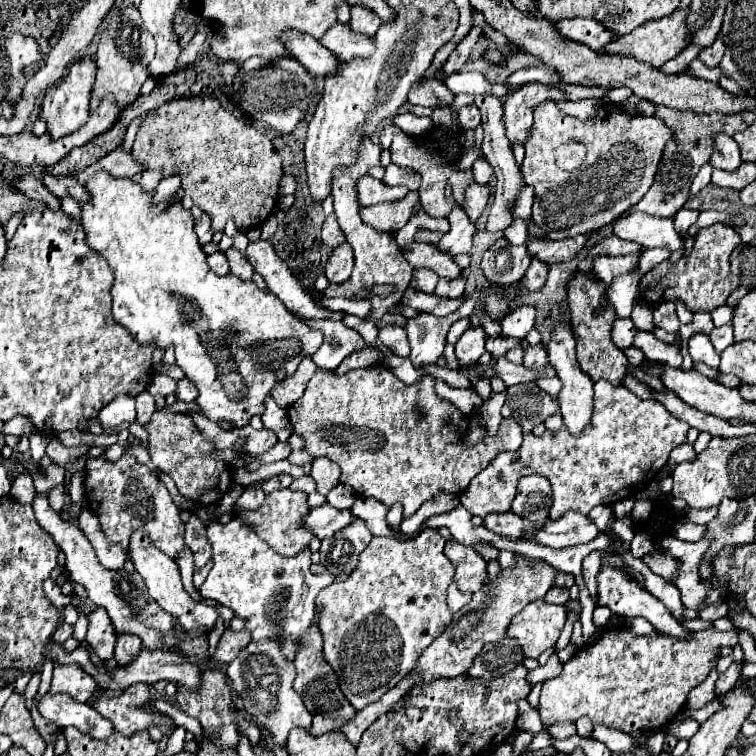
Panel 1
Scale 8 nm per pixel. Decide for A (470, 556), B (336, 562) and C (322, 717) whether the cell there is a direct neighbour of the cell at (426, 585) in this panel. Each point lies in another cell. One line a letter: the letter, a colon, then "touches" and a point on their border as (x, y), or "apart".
A: touches (449, 560)
B: touches (359, 556)
C: touches (334, 672)

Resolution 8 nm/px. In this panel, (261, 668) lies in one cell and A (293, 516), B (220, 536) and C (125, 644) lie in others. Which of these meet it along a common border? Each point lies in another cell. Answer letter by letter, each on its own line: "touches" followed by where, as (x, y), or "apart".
A: apart
B: touches (278, 647)
C: apart

